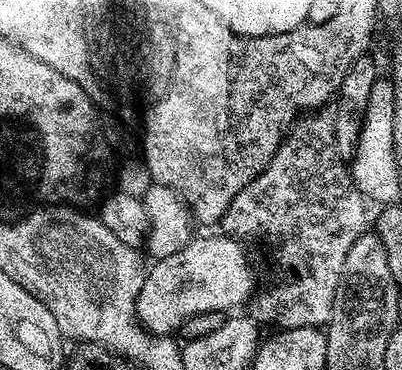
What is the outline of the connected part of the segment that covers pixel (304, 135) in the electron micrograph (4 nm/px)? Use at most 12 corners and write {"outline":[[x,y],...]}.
{"outline":[[336,110],[288,130],[234,195],[229,237],[276,237],[285,281],[251,298],[281,330],[327,326],[369,206]]}

